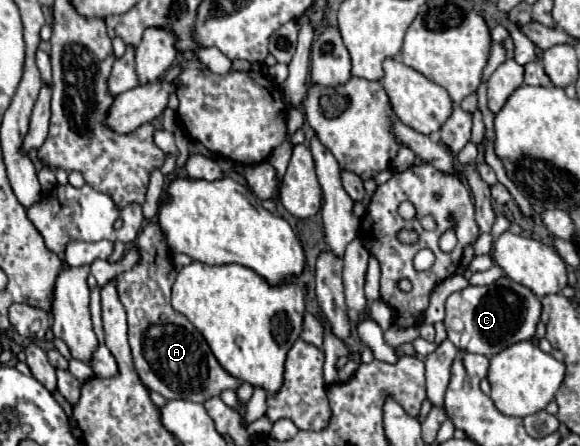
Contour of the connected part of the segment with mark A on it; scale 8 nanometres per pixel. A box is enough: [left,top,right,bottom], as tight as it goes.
[117,222,241,402]

